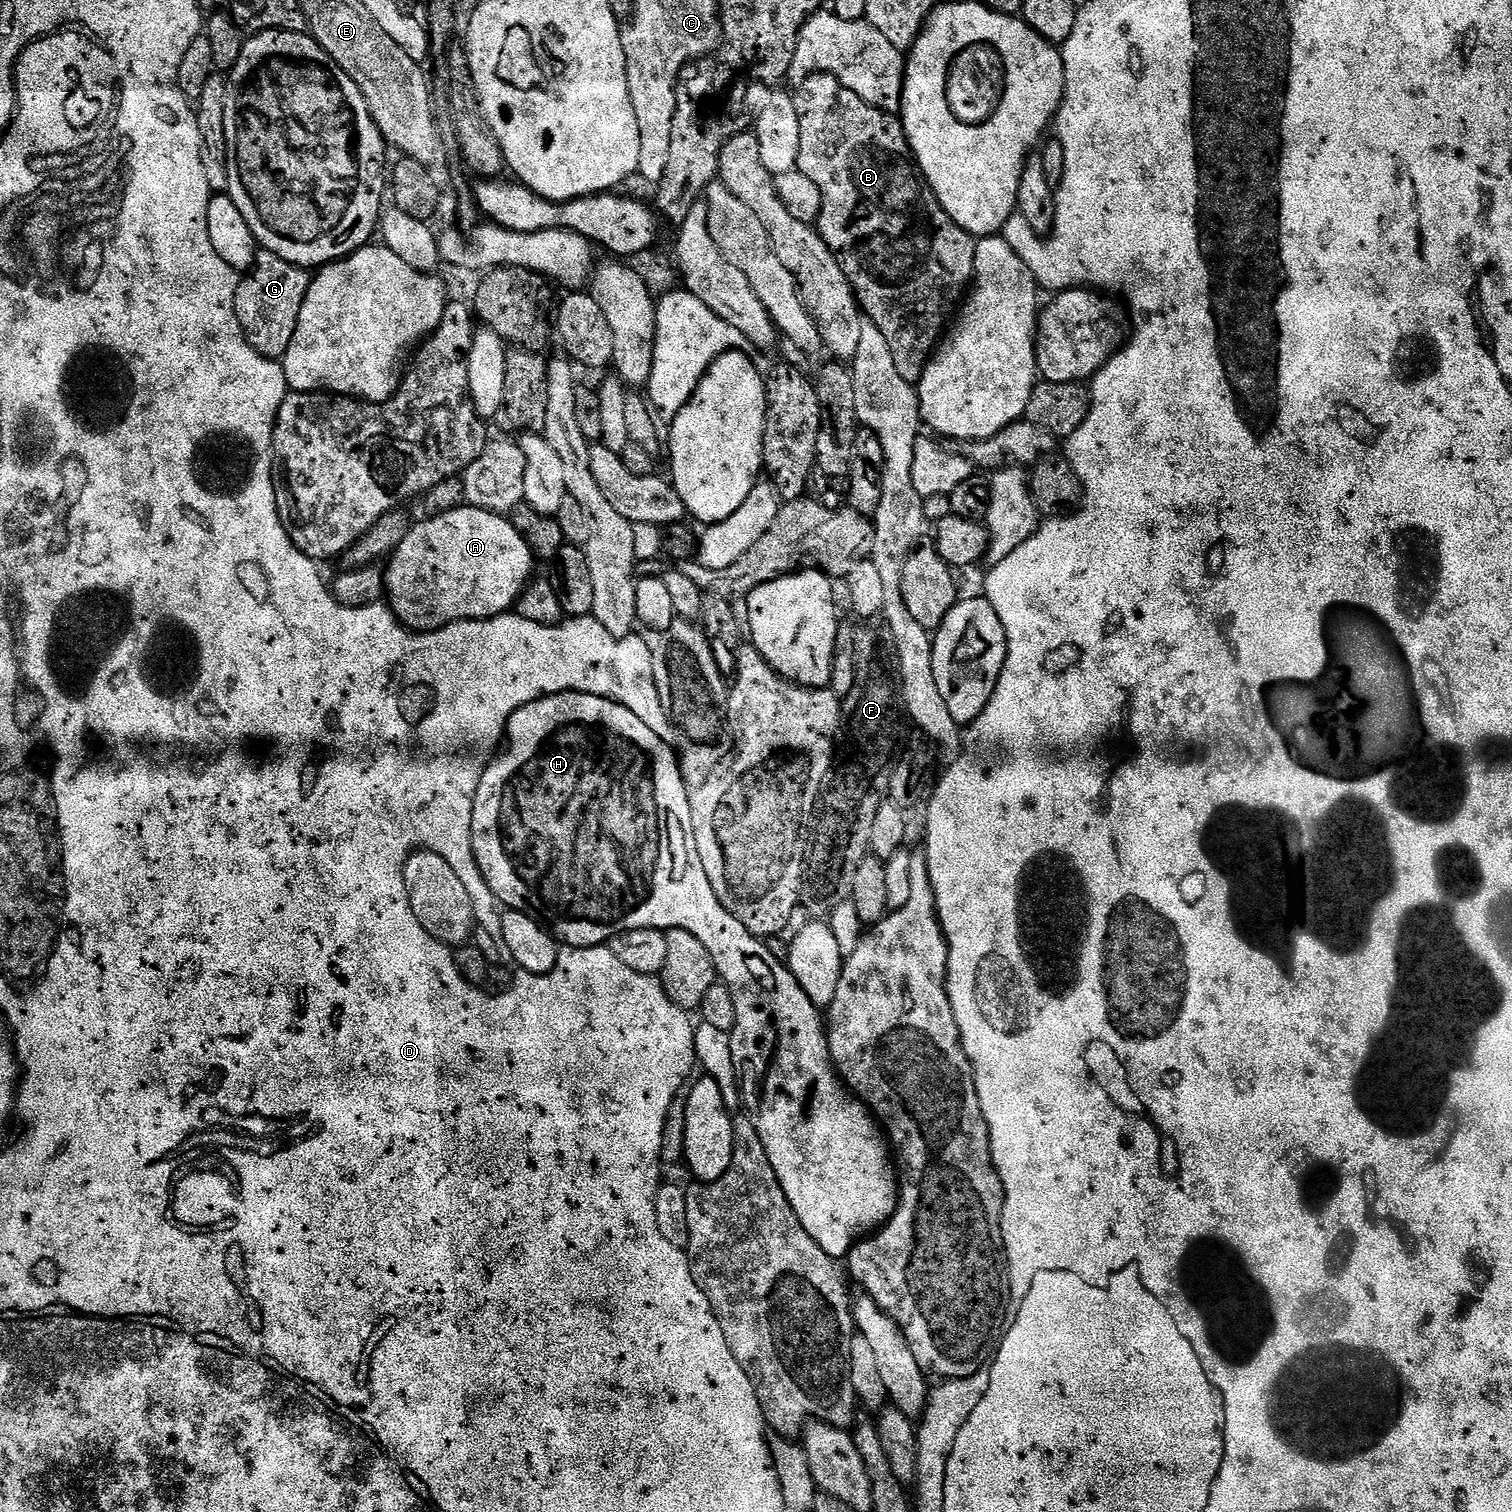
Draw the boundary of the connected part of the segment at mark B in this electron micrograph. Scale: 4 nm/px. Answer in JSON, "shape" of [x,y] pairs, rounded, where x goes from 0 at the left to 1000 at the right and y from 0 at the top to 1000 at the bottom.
{"shape":[[[539,48],[538,50],[534,50],[530,54],[526,59],[525,65],[528,73],[528,83],[529,84],[529,96],[528,97],[526,111],[530,115],[533,115],[533,118],[536,118],[541,123],[541,126],[544,126],[544,139],[541,145],[542,156],[554,171],[560,184],[563,187],[564,192],[566,192],[566,198],[569,199],[569,204],[573,211],[581,216],[581,218],[583,218],[586,221],[586,225],[589,226],[589,230],[591,234],[591,241],[594,242],[594,246],[597,247],[597,250],[599,250],[599,253],[602,253],[604,255],[608,255],[608,251],[611,249],[611,243],[616,237],[616,233],[620,229],[620,226],[625,222],[626,215],[628,214],[631,204],[636,200],[636,196],[641,192],[642,188],[644,187],[646,159],[636,149],[634,149],[631,147],[631,144],[628,144],[628,142],[626,142],[626,139],[616,128],[616,124],[611,118],[611,114],[608,113],[608,109],[606,108],[606,104],[603,103],[603,97],[601,95],[601,89],[598,88],[598,83],[595,76],[585,74],[583,71],[579,71],[578,69],[573,68],[570,65],[567,65],[567,62],[565,62],[565,60],[557,57],[557,54],[554,54],[554,52],[546,48]]]}

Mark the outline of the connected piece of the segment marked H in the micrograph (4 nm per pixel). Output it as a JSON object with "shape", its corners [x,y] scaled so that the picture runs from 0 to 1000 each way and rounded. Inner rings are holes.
{"shape":[[[367,458],[365,460],[358,460],[356,463],[346,466],[336,476],[335,489],[335,487],[336,493],[334,493],[333,497],[329,497],[321,507],[316,517],[312,536],[313,565],[326,593],[329,596],[331,595],[334,601],[343,601],[358,607],[359,610],[374,625],[379,627],[397,626],[404,622],[408,616],[423,614],[450,614],[459,618],[459,620],[462,620],[464,626],[467,626],[471,638],[474,640],[474,646],[481,653],[485,660],[487,675],[483,685],[484,698],[487,702],[488,714],[491,718],[491,730],[492,728],[493,731],[495,732],[493,733],[494,737],[497,738],[497,743],[501,747],[504,758],[509,766],[509,771],[512,771],[512,776],[525,803],[528,803],[528,808],[533,811],[533,816],[536,816],[536,819],[538,819],[538,821],[541,821],[541,824],[544,824],[548,831],[560,831],[564,823],[579,815],[593,802],[594,775],[589,764],[588,755],[574,731],[562,724],[562,720],[557,716],[548,694],[548,683],[543,667],[540,667],[538,663],[536,663],[536,660],[521,641],[521,637],[517,633],[515,635],[505,625],[507,624],[503,620],[493,615],[493,612],[491,612],[491,610],[488,610],[488,607],[485,607],[485,604],[483,604],[483,602],[478,599],[475,591],[472,591],[472,586],[470,586],[470,581],[467,581],[467,575],[464,575],[464,567],[462,567],[462,557],[459,557],[456,536],[456,522],[450,511],[450,503],[445,493],[438,491],[438,488],[435,488],[435,485],[433,485],[433,483],[430,483],[430,480],[427,480],[427,478],[425,478],[425,475],[422,475],[422,472],[417,471],[414,466],[403,463],[401,460],[394,460],[390,458]]]}

